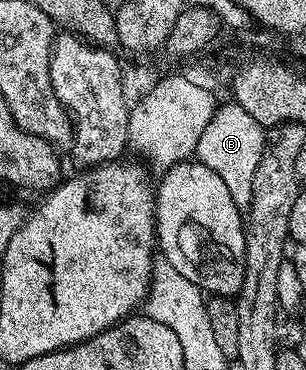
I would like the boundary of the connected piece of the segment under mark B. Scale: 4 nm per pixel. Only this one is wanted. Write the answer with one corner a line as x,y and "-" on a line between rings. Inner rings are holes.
227,101
227,105
219,104
215,108
212,123
208,123
200,137
196,161
220,175
239,209
246,211
252,203
252,179
256,179
256,167
266,146
266,129
256,123
256,119
252,119
237,101

